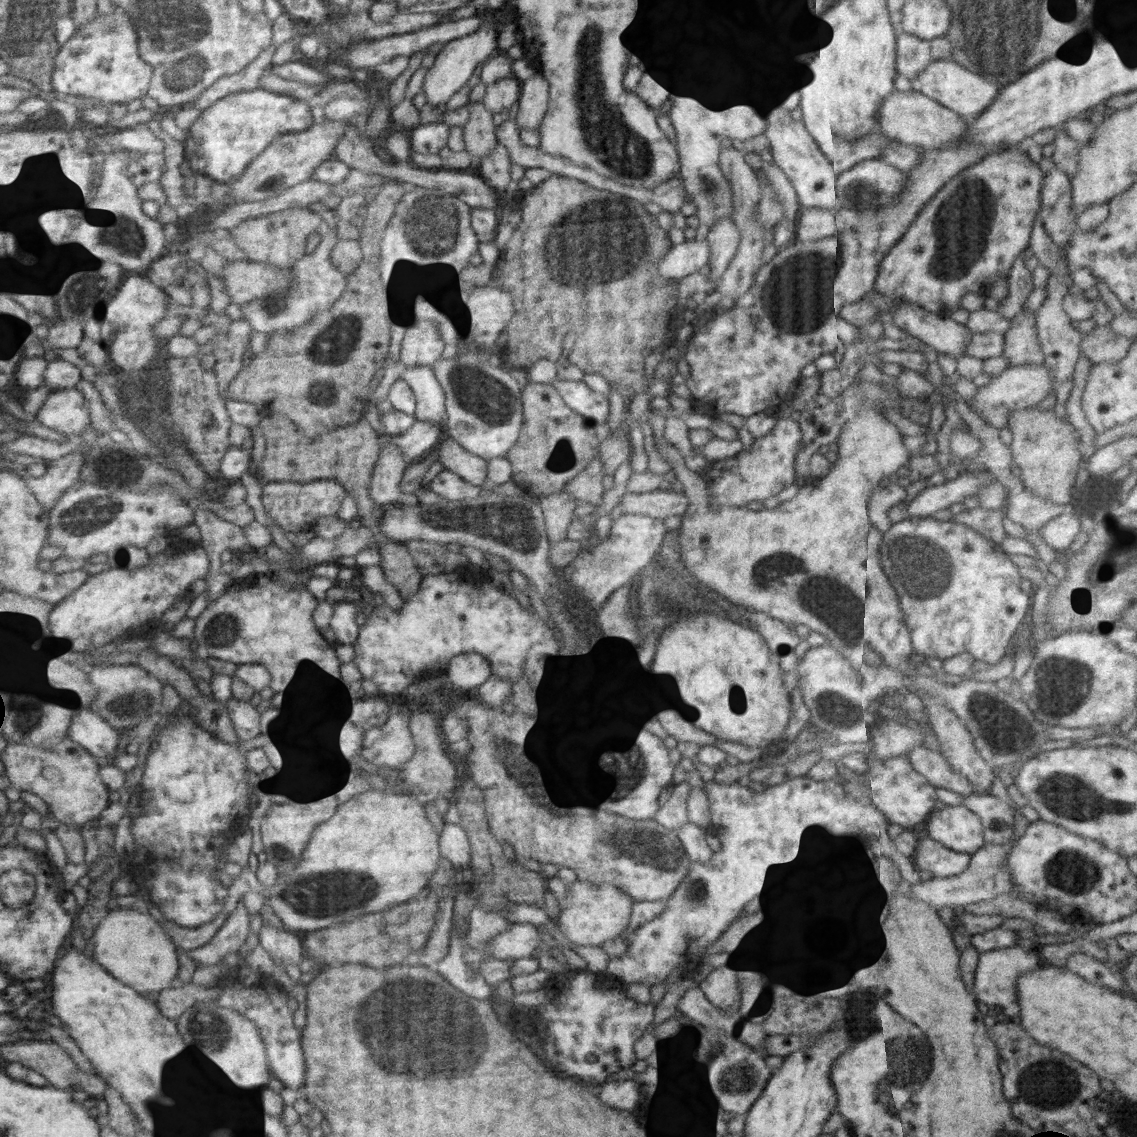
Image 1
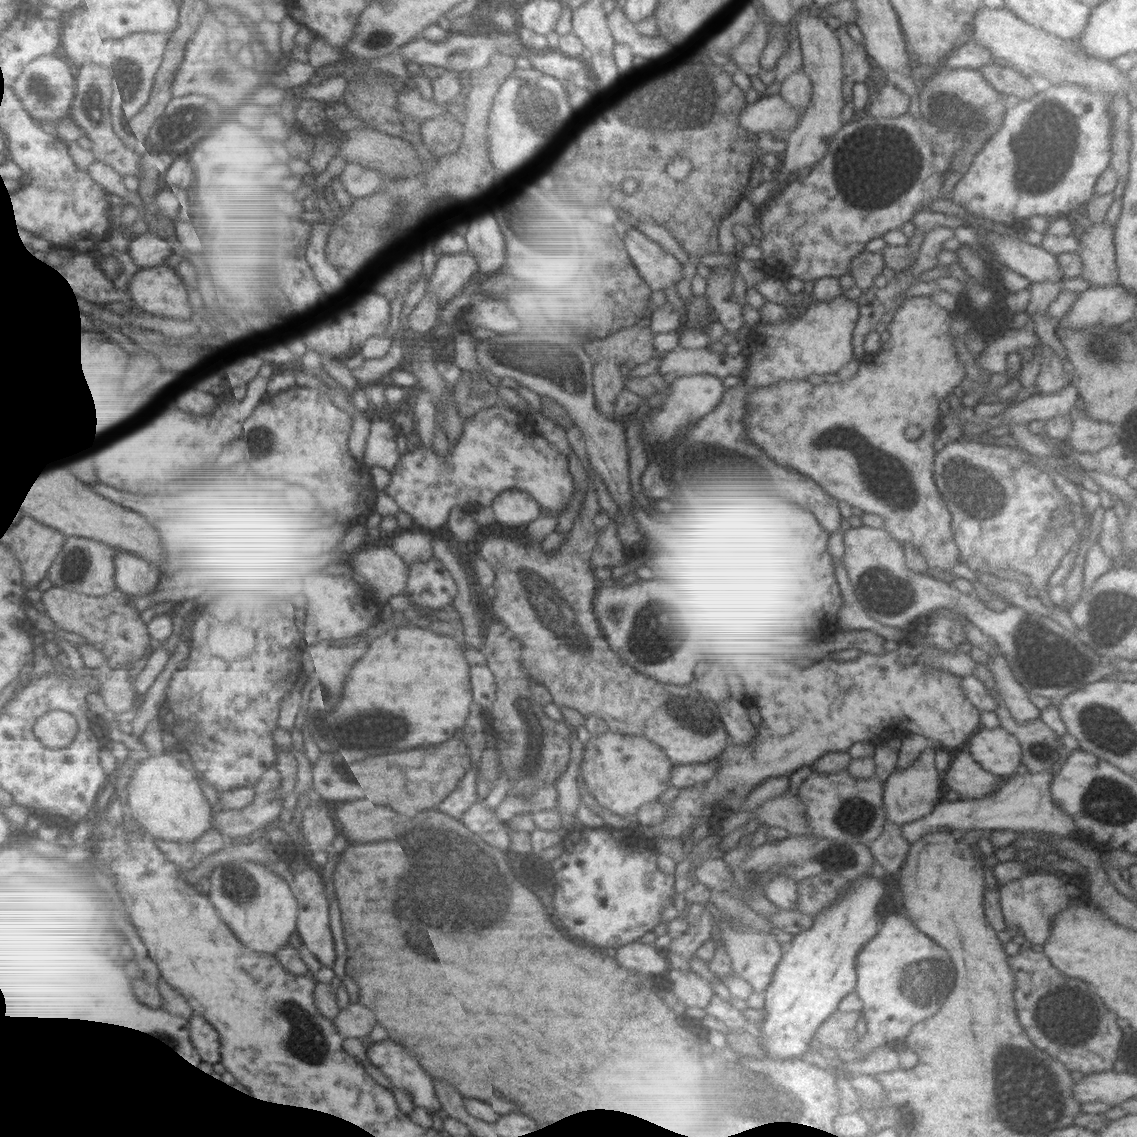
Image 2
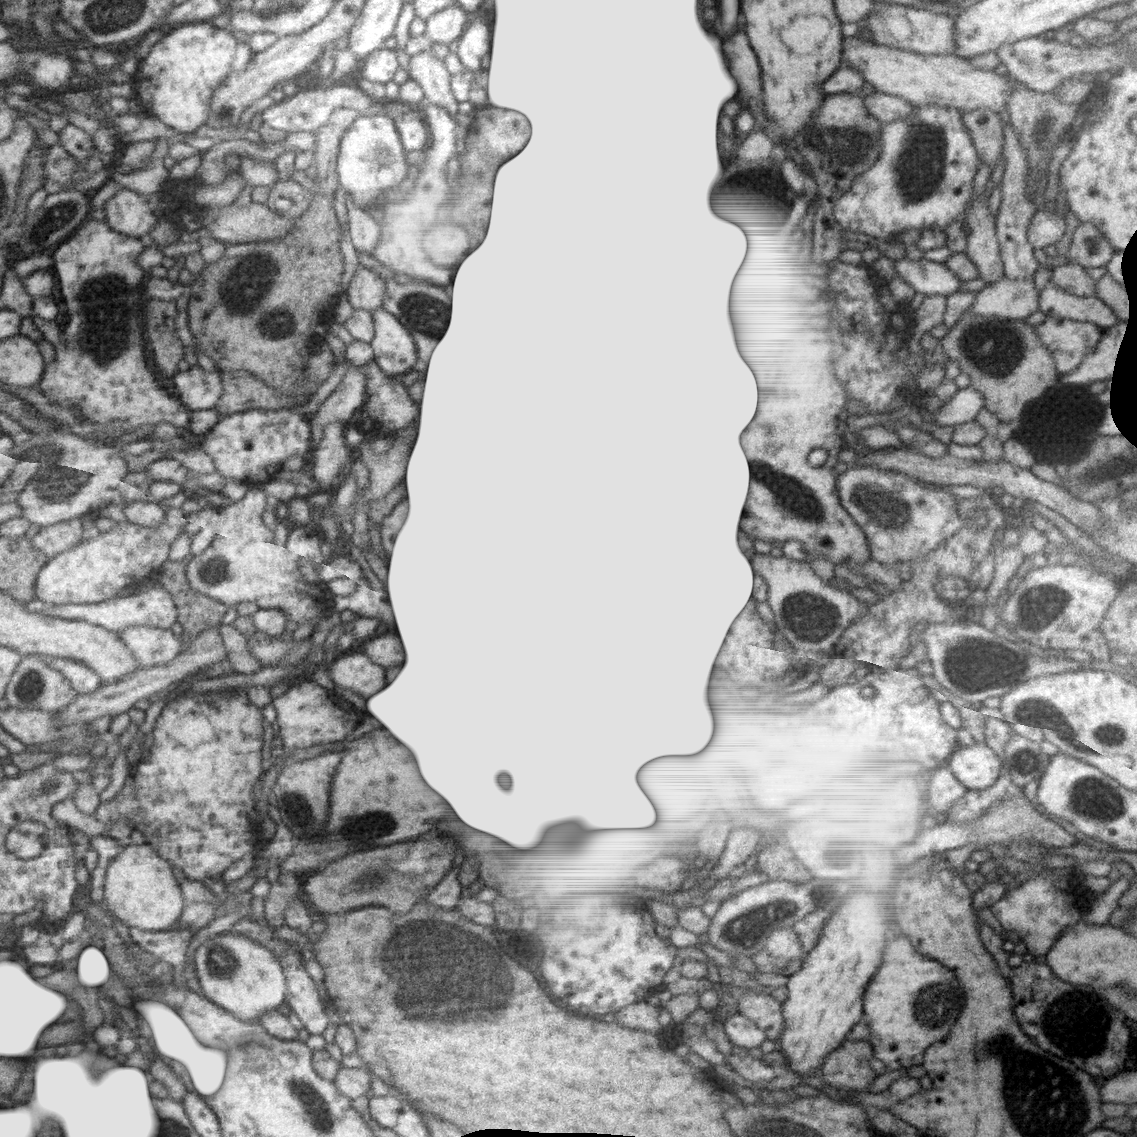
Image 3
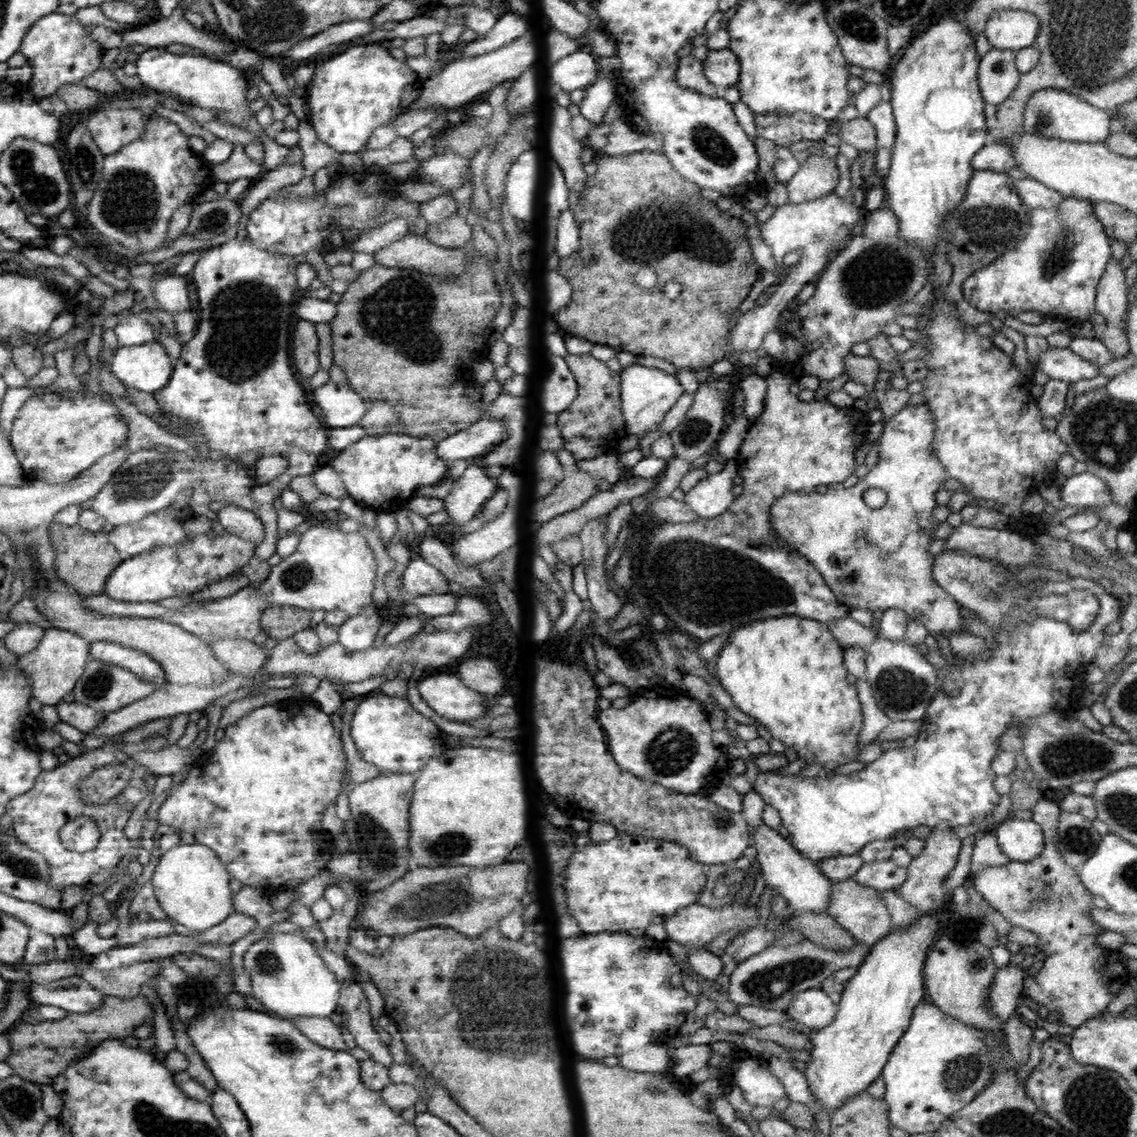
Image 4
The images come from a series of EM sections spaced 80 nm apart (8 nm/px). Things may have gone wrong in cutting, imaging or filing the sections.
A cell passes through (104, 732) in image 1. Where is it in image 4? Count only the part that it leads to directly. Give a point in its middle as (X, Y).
(143, 664)

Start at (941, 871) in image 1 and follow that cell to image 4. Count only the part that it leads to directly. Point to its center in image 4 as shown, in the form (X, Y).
(987, 853)

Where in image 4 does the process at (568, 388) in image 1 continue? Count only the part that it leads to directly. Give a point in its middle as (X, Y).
(649, 392)

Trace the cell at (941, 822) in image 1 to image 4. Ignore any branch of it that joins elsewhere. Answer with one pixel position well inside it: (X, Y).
(1022, 839)

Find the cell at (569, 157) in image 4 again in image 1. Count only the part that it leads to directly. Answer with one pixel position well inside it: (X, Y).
(480, 134)

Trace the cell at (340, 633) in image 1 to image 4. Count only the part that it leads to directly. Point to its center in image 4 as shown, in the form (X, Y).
(420, 579)

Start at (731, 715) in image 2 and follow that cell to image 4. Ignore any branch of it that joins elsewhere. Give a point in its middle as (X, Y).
(801, 882)

